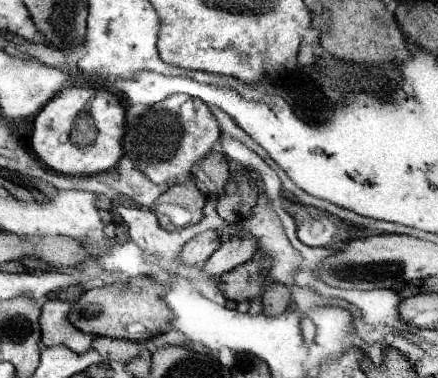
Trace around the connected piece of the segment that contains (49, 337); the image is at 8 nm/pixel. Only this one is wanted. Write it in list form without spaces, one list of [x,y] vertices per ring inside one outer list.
[[[47,301],[41,309],[41,343],[45,347],[65,345],[73,353],[85,353],[91,349],[93,337],[87,337],[87,333],[79,333],[69,321],[67,313],[71,311],[73,303],[67,301]]]

